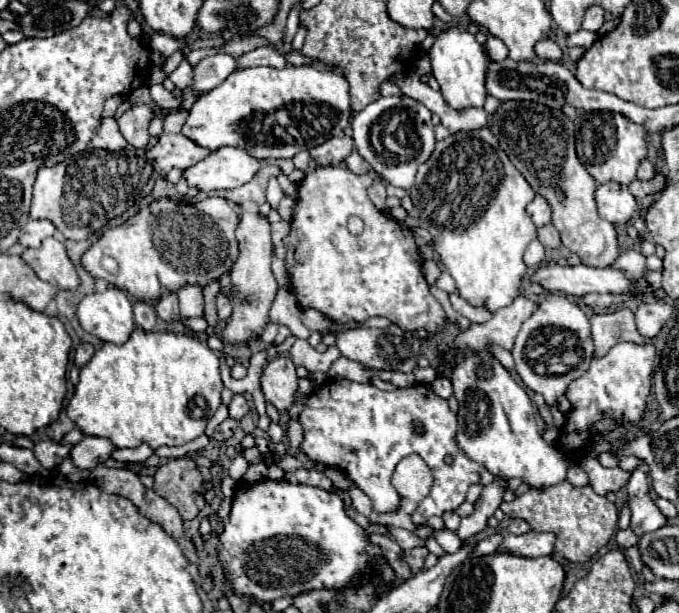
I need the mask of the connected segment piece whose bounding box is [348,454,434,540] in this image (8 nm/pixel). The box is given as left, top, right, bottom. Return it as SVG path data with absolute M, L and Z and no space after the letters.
M410 454L410 456L406 456L406 458L396 466L396 470L394 470L394 488L396 488L396 492L401 496L400 504L398 504L398 508L396 508L394 512L386 512L386 514L378 514L378 512L374 512L372 506L370 506L368 496L366 496L360 488L356 488L356 486L352 486L352 488L348 490L348 496L352 498L354 508L356 508L360 514L364 514L366 518L370 518L374 524L406 528L406 530L410 530L410 532L414 532L414 534L418 534L420 538L426 540L426 538L432 536L432 528L430 528L430 526L416 526L416 524L410 520L410 516L412 516L418 503L428 495L433 482L432 472L430 472L430 468L426 468L426 462L424 462L420 456Z

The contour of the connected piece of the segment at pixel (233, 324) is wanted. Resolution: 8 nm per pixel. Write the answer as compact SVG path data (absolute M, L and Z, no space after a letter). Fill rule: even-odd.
M242 210L240 222L236 228L236 240L238 240L238 260L232 264L232 286L234 286L234 296L230 298L234 304L234 312L230 320L224 326L224 342L250 342L254 334L262 334L266 320L268 320L268 310L270 304L276 296L276 280L270 270L272 258L274 258L274 248L270 240L270 222L260 214L260 212L250 212ZM238 296L244 296L250 300L250 304L240 304Z

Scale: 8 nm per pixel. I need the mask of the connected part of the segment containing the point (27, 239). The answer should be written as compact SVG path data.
M28 220L26 226L22 228L22 236L18 238L18 244L26 248L38 248L40 242L48 236L54 234L54 224L50 220Z

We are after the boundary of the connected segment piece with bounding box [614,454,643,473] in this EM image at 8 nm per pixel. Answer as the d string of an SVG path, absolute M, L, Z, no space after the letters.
M618 454L614 455L618 459L620 468L629 473L636 469L636 466L639 466L643 462L643 460L635 456L618 456Z

